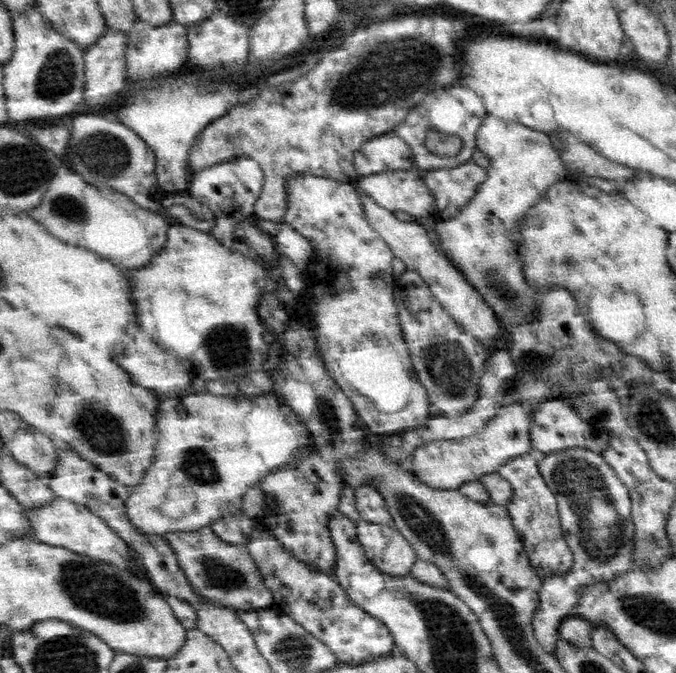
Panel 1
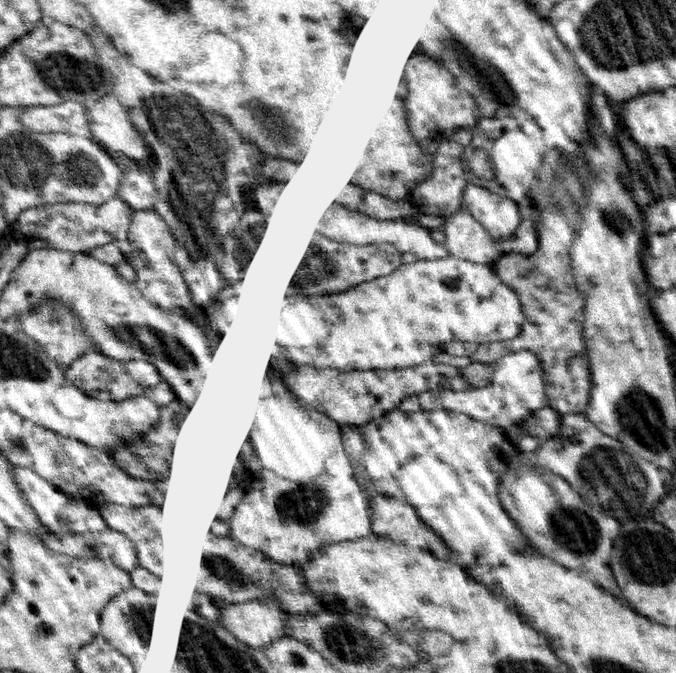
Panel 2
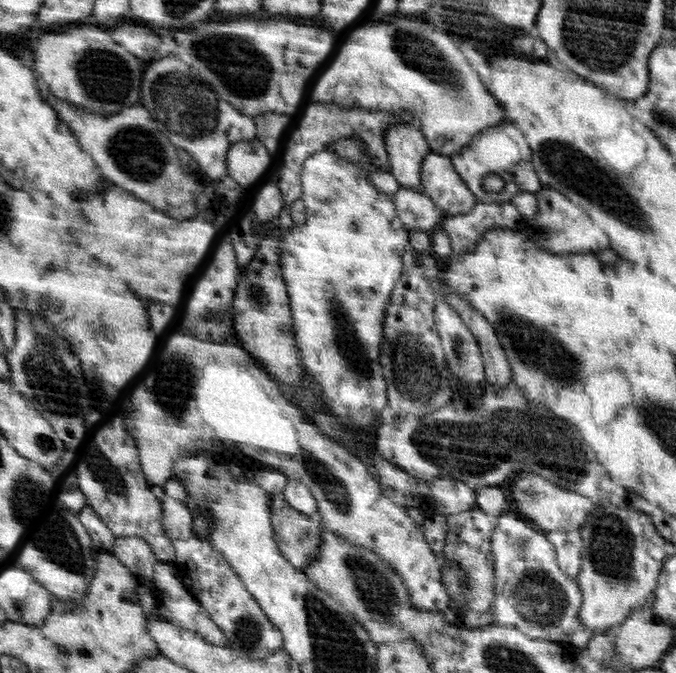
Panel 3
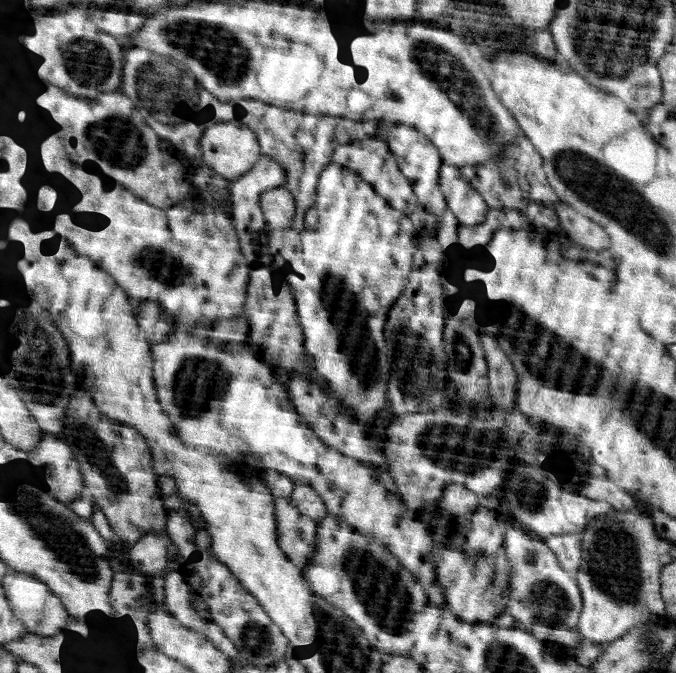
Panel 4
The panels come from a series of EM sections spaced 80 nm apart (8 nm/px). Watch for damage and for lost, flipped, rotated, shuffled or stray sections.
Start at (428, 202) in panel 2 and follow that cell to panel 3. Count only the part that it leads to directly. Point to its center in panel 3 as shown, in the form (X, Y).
(465, 230)

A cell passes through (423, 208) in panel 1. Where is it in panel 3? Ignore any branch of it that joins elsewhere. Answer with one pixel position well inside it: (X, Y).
(417, 209)

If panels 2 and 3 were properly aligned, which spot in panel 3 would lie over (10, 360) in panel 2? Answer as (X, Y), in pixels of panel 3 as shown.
(332, 629)

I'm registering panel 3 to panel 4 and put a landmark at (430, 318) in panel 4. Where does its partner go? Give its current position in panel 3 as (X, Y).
(423, 313)

